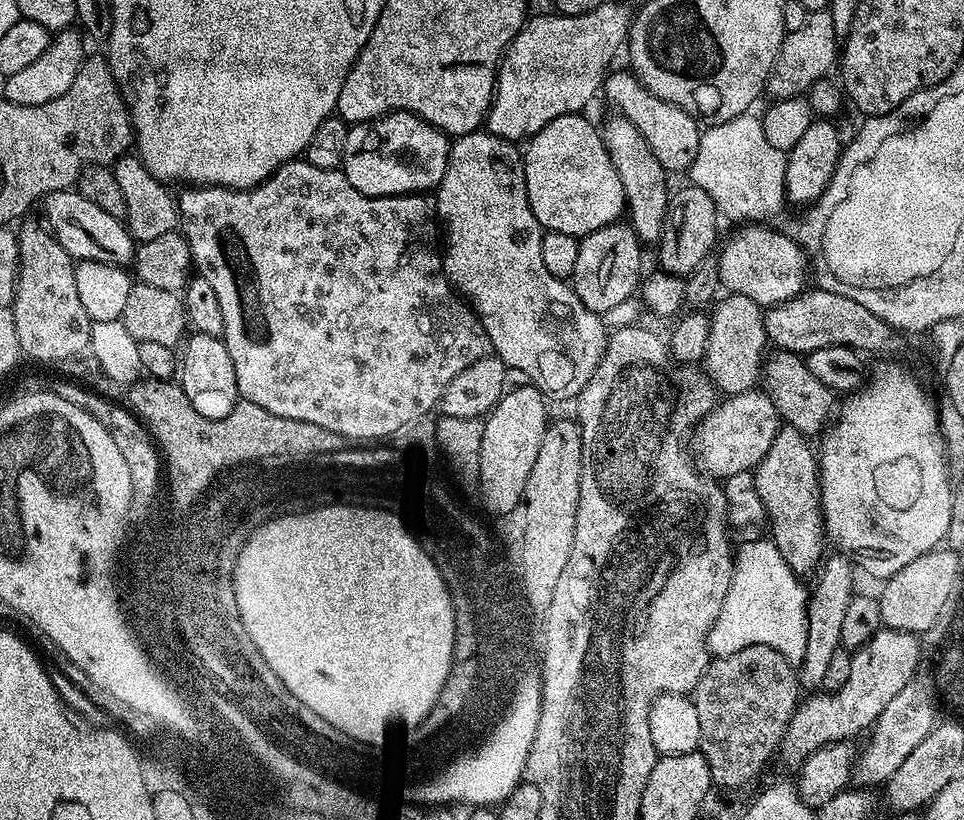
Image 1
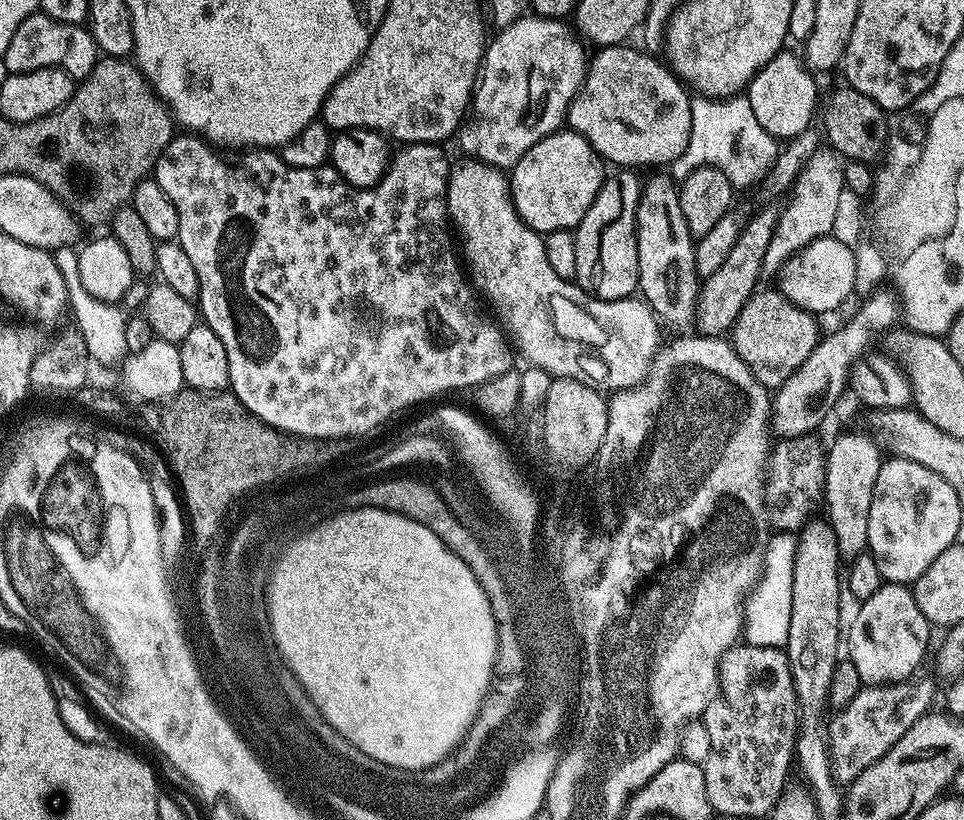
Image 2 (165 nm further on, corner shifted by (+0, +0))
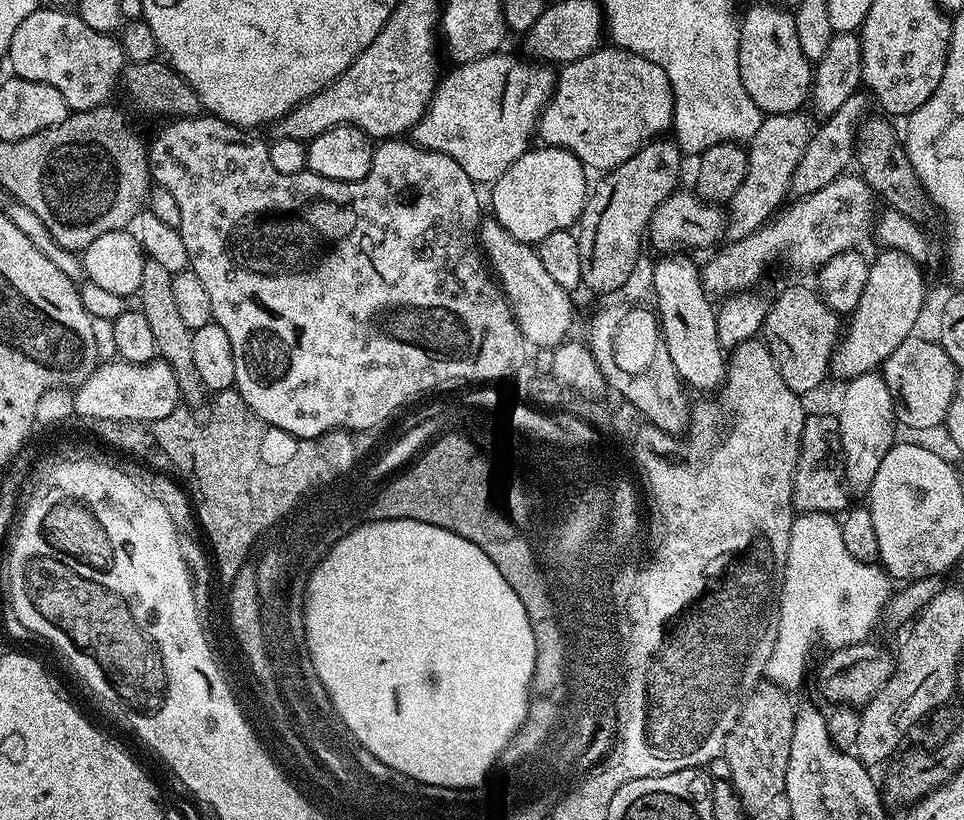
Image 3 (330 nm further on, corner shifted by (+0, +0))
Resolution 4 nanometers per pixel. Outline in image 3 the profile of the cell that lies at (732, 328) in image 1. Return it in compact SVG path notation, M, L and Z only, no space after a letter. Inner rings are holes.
M796 284L771 301L768 317L764 319L762 339L779 366L786 386L790 386L797 396L807 397L807 392L814 391L824 379L829 379L832 355L842 335L840 320L815 287Z

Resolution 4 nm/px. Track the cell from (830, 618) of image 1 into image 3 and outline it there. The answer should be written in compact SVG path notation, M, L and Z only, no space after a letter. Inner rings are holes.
M879 371L867 372L843 385L844 397L840 400L840 447L844 458L844 479L853 493L867 493L882 458L897 443L898 421L892 409L890 390Z

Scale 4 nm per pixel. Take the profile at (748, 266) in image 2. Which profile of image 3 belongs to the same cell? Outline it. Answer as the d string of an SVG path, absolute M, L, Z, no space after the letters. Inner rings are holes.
M858 90L850 94L850 98L846 98L846 102L842 102L842 106L838 106L838 110L834 110L834 114L821 123L824 125L821 128L819 125L813 131L810 142L802 154L802 162L798 162L798 170L794 170L790 187L793 197L814 194L814 190L822 190L822 186L830 186L830 182L834 182L849 171L848 163L851 165L854 160L857 132L870 112L868 100L870 104L867 91Z

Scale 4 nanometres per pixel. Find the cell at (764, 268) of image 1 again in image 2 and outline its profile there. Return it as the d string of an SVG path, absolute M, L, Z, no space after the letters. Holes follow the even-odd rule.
M829 234L810 242L791 256L779 270L778 290L794 306L813 314L832 312L855 289L855 252L836 234Z

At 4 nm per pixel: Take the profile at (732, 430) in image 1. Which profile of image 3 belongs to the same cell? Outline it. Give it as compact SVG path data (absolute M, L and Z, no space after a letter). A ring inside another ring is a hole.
M885 248L883 250L877 251L878 254L875 257L871 257L868 273L866 274L866 290L862 290L862 298L858 298L858 306L850 314L849 322L846 324L846 331L841 335L839 344L836 345L834 354L832 355L832 366L830 369L831 375L833 377L837 376L840 379L840 382L847 382L858 378L862 374L867 372L875 372L877 369L883 365L886 358L890 358L890 354L894 354L894 350L898 350L898 346L902 346L902 342L906 342L906 338L910 335L913 335L917 331L916 323L920 320L920 311L924 308L924 274L926 274L925 269L919 264L916 264L913 258L907 257L906 254L900 253L896 249Z

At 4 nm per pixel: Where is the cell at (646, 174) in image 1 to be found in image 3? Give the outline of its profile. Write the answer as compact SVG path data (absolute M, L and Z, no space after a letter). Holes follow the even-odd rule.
M664 254L653 266L654 311L660 321L660 333L664 335L666 350L670 350L670 362L674 362L674 370L681 381L689 389L697 388L700 394L708 394L719 389L724 382L726 352L718 342L716 308L711 304L713 301L709 293L704 291L701 265L696 265L688 256L691 255Z

